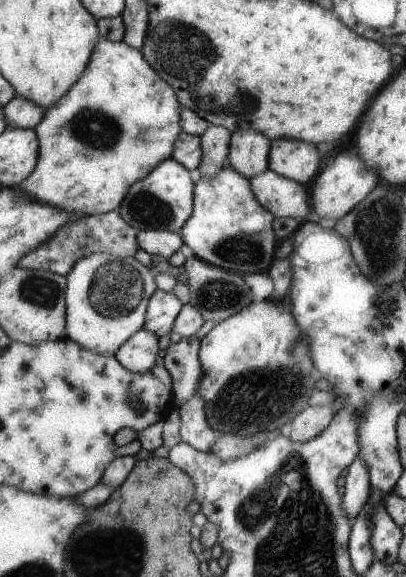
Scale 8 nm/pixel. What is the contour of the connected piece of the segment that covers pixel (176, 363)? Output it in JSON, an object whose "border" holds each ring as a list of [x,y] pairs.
{"border":[[[191,337],[181,338],[166,348],[162,363],[172,378],[174,406],[185,404],[196,393],[196,385],[203,375],[198,356],[199,346],[200,340]]]}

